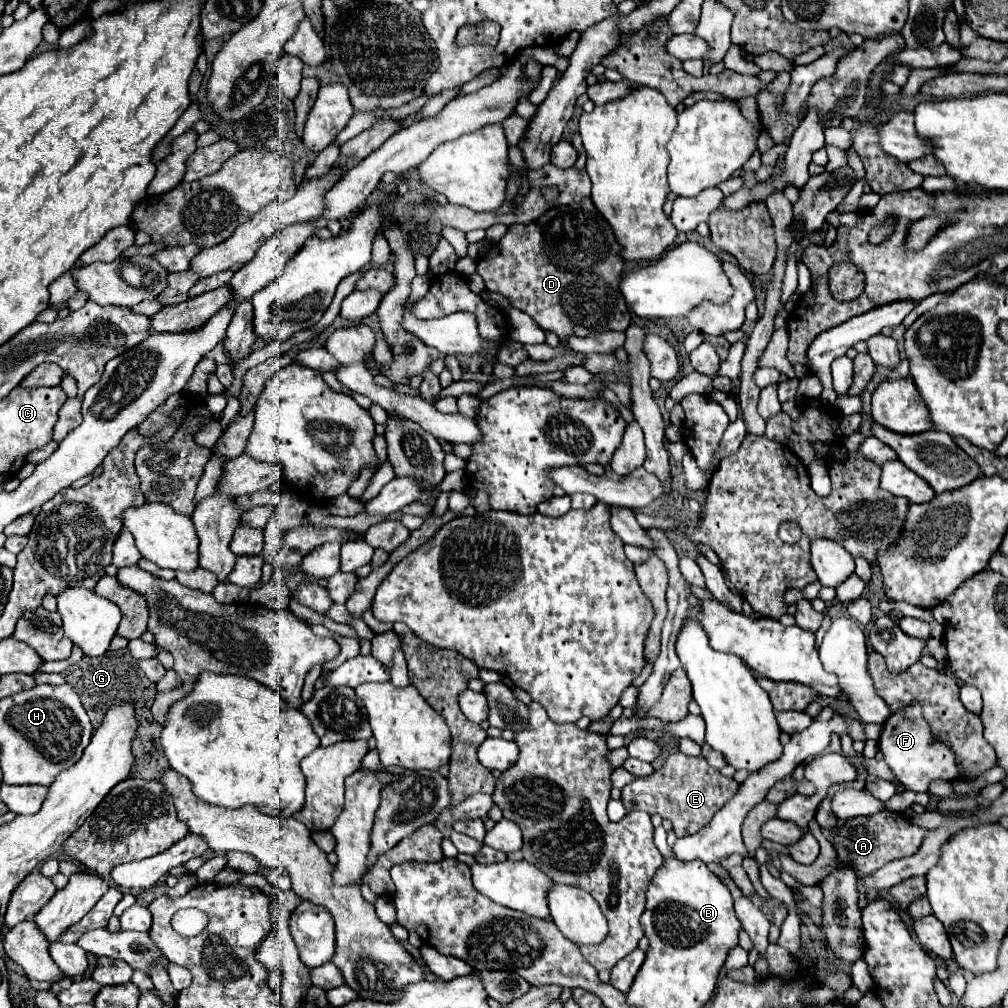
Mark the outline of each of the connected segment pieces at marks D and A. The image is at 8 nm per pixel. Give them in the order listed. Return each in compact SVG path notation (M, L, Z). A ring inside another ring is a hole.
M591 199L549 209L529 225L509 225L495 255L501 257L481 257L481 261L477 261L477 273L483 277L487 289L501 293L511 307L527 313L543 331L553 331L561 341L571 335L587 337L589 333L625 331L629 327L631 313L619 289L625 265L621 247Z
M881 811L871 817L853 817L845 821L845 833L839 835L835 845L839 855L839 865L851 865L861 873L869 875L893 859L913 855L919 849L921 839L925 839L925 833L927 829L911 825L911 821L903 813Z

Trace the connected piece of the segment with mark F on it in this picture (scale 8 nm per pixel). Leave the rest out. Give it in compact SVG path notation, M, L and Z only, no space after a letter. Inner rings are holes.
M913 701L909 707L903 711L897 711L885 721L881 739L879 739L879 749L895 773L895 777L905 785L905 789L911 791L927 791L931 781L943 779L943 781L953 781L961 777L961 769L957 767L955 751L949 747L949 743L933 739L933 733L929 729L929 723L923 717L921 705Z

